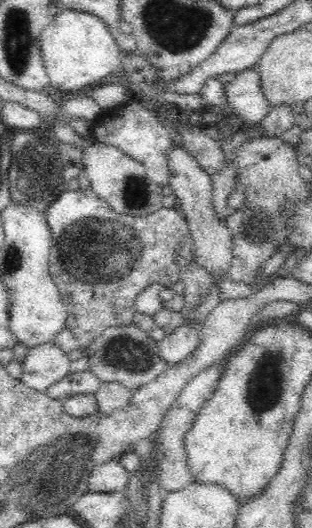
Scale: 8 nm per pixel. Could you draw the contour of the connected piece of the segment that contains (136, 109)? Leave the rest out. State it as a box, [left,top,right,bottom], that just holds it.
[88,97,173,187]

